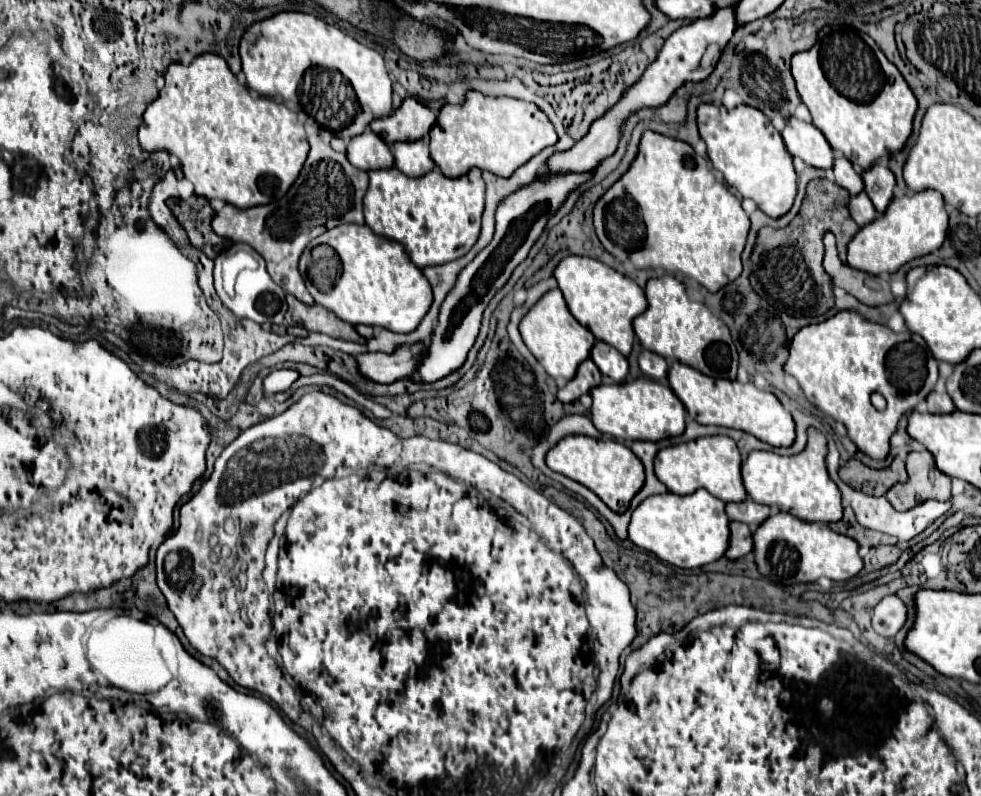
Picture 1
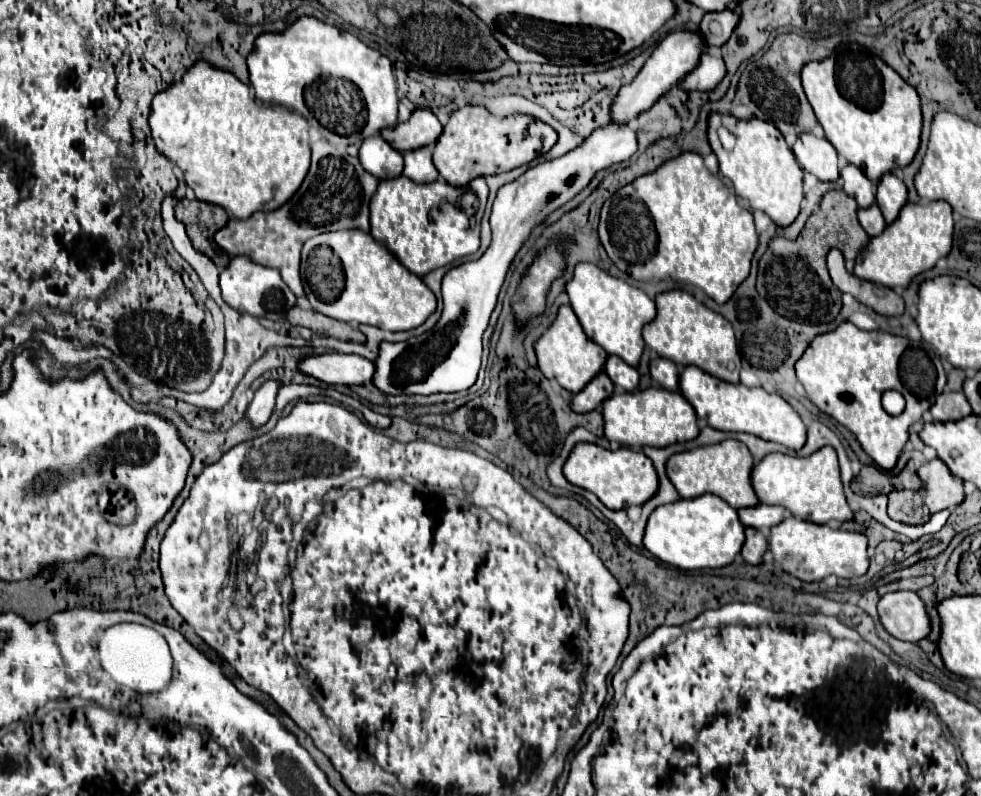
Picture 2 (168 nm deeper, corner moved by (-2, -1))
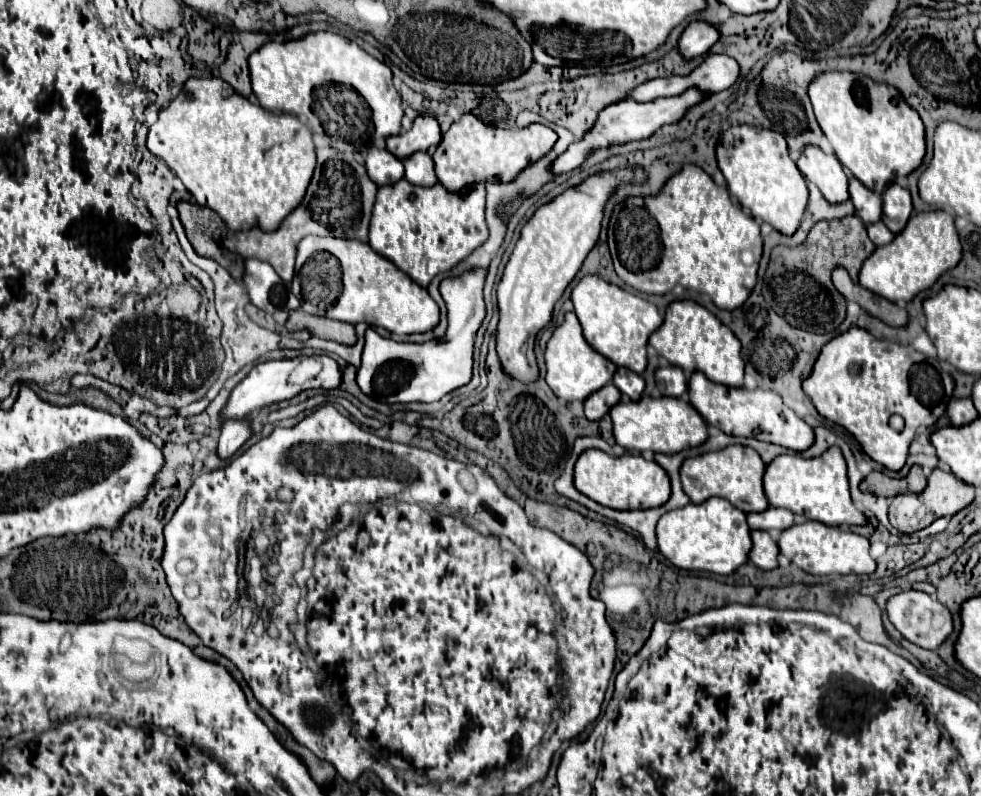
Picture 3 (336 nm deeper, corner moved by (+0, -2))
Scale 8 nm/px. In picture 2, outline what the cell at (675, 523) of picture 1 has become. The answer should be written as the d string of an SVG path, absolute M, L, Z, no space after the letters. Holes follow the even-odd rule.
M714 494L664 504L652 512L646 524L644 546L662 562L680 570L722 568L732 564L744 544L744 524L738 512Z

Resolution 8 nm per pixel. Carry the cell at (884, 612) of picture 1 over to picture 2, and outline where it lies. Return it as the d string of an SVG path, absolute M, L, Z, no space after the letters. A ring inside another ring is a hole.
M910 590L890 592L880 598L878 614L882 626L898 640L920 642L932 630L924 600Z

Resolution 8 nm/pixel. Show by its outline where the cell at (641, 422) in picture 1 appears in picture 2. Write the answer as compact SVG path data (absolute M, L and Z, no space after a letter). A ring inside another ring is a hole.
M648 388L638 392L614 394L604 400L604 432L608 440L622 446L652 446L664 448L676 442L686 442L698 436L696 412L680 392L668 392L662 388Z

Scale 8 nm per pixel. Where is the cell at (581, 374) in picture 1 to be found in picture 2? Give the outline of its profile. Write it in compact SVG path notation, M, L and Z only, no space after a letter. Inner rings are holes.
M600 372L582 392L574 394L570 406L574 412L592 412L596 410L606 398L610 398L614 394L614 384L612 380L606 376L606 372Z

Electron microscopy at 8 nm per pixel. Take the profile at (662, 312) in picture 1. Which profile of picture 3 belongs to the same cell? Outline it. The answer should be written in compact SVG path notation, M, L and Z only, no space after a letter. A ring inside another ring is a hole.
M694 301L670 303L664 315L664 323L650 335L648 343L670 365L680 367L686 373L702 371L714 383L722 383L728 387L742 387L744 361L738 337L724 323L720 323L708 309L704 309Z

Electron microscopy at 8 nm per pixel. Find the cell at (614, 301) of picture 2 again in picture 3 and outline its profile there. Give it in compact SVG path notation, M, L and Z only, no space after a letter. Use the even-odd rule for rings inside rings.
M586 275L578 281L578 285L572 289L572 303L590 347L608 357L618 367L644 373L648 337L662 325L662 315L654 303L624 291L618 285L600 279L598 275Z

